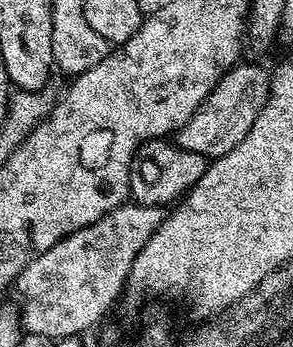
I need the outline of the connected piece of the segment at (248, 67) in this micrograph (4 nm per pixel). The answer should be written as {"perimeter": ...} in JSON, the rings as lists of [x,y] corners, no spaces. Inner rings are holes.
{"perimeter":[[[234,64],[201,103],[200,110],[177,131],[177,147],[203,154],[206,158],[216,158],[235,150],[235,146],[247,138],[247,130],[255,126],[255,118],[259,118],[263,106],[269,101],[270,79],[270,73],[257,64]]]}

